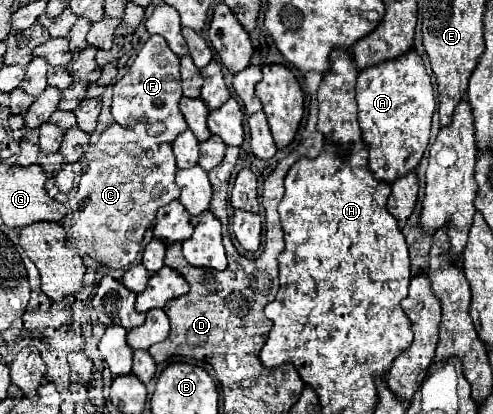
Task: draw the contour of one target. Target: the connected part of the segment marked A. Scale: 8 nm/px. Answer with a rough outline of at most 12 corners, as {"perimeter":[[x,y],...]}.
{"perimeter":[[411,48],[357,76],[369,170],[419,164],[437,100]]}

